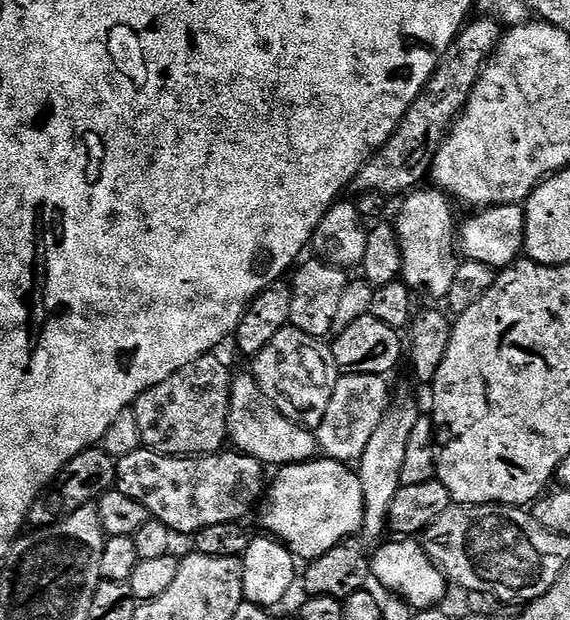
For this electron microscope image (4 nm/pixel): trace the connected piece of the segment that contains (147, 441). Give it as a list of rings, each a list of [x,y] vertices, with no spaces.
[[[208,355],[181,367],[157,387],[149,387],[133,406],[144,446],[170,457],[204,457],[206,453],[220,452],[229,441],[227,416],[232,376],[225,363]]]

